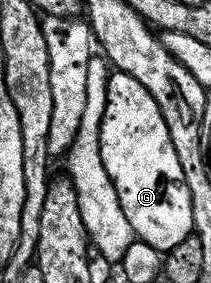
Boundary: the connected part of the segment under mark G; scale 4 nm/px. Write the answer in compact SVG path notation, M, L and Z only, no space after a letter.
M119 71L108 78L108 102L102 123L102 163L106 163L106 171L116 185L118 199L122 203L122 211L126 211L126 219L130 219L130 227L139 240L166 255L178 247L182 239L193 236L194 207L190 187L186 187L184 182L182 163L178 163L178 151L174 151L166 119L162 119L162 111L158 111L154 95L150 95L150 91L146 91L138 79L130 79L130 75Z

